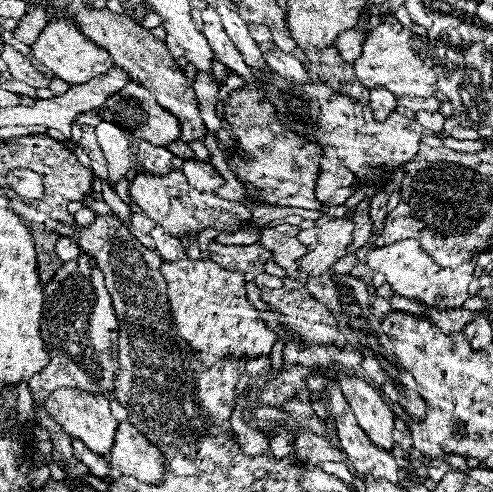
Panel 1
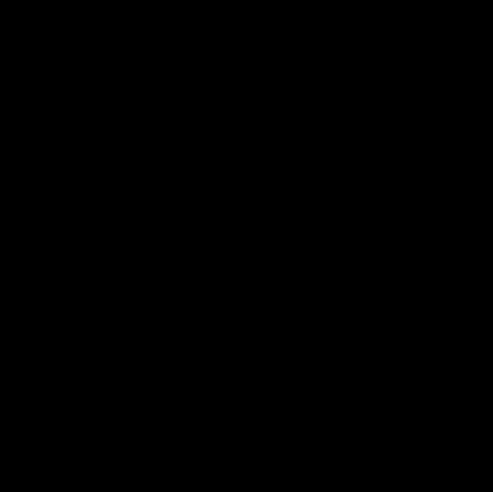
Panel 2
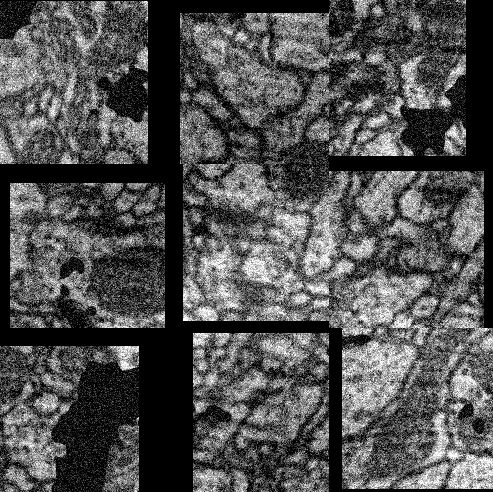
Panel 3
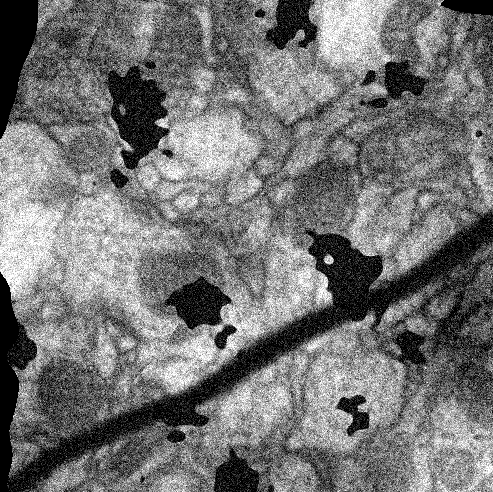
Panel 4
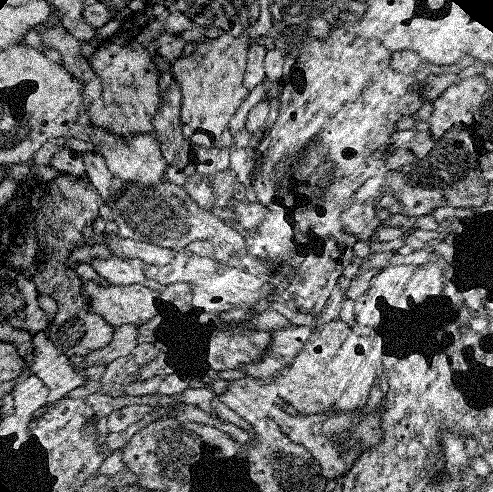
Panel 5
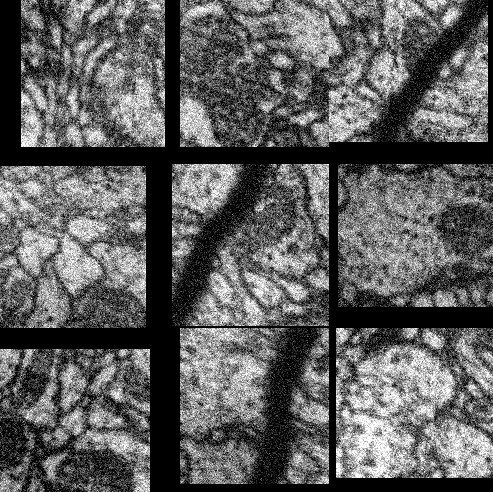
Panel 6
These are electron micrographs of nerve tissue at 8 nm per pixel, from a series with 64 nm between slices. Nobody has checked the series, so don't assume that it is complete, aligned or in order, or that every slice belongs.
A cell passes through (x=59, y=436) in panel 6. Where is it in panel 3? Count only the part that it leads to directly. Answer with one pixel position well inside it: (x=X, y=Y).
(x=54, y=383)

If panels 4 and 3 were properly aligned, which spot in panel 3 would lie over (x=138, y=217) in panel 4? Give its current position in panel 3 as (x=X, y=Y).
(x=97, y=231)

